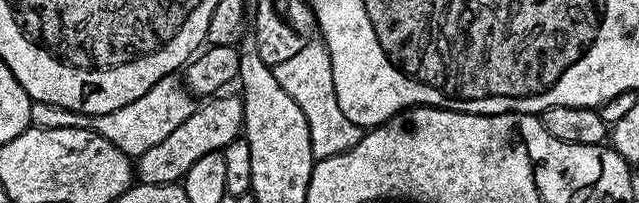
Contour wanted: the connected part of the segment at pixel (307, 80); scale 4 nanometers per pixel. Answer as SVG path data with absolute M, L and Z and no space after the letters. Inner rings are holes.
M314 40L304 48L295 52L283 64L273 67L275 80L283 87L283 92L299 104L303 116L307 116L307 128L311 132L311 152L314 159L330 158L347 152L362 136L362 127L351 124L347 116L343 116L343 108L339 108L339 100L335 92L335 80L331 72L331 56L324 42Z

